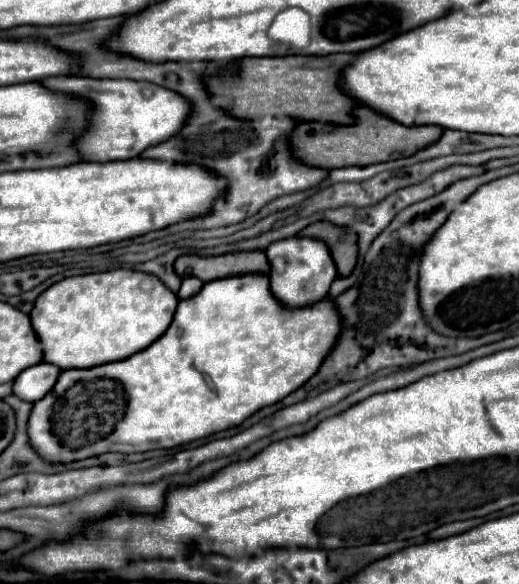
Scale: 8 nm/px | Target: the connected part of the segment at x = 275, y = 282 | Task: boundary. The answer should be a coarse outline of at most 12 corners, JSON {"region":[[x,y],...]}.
{"region":[[322,241],[266,249],[270,291],[288,309],[322,301],[336,267]]}

